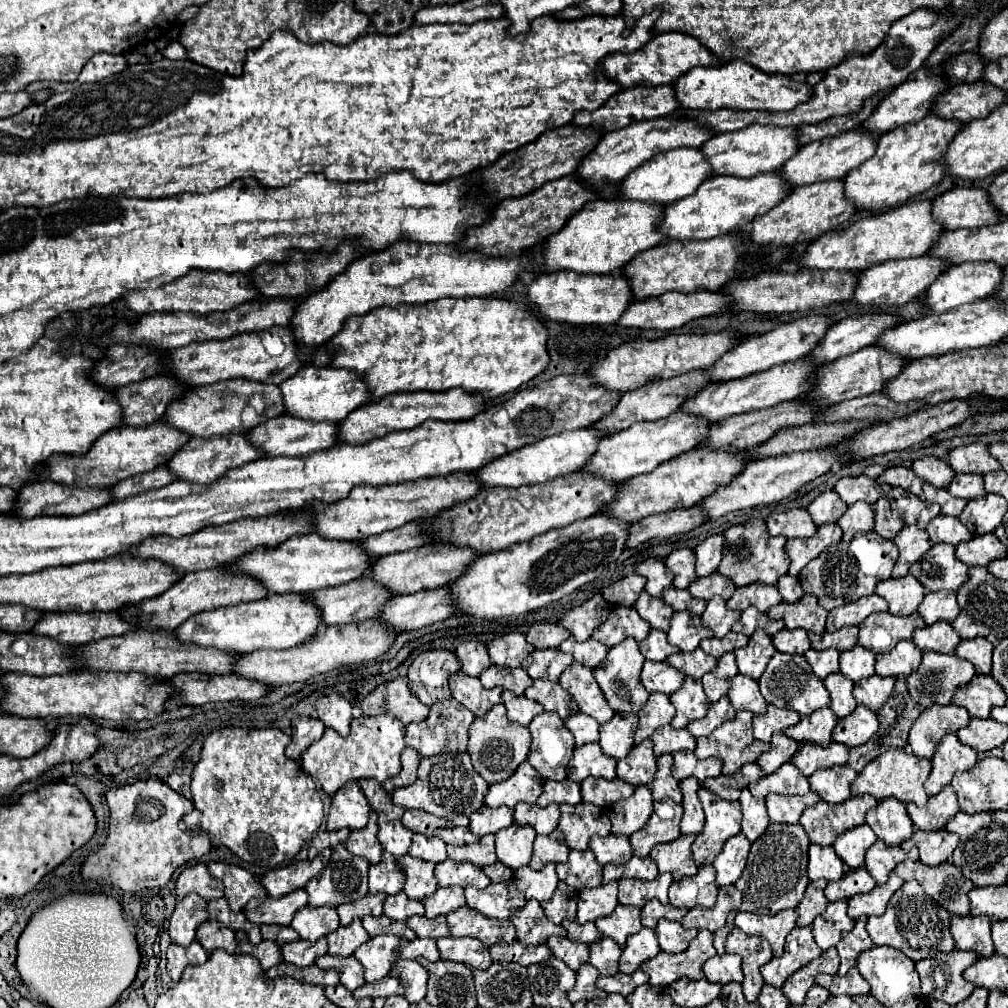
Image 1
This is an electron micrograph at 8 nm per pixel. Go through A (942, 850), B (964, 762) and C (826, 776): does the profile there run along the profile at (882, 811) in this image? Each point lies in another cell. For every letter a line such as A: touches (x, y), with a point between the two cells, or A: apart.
A: touches (908, 837)
B: apart
C: apart

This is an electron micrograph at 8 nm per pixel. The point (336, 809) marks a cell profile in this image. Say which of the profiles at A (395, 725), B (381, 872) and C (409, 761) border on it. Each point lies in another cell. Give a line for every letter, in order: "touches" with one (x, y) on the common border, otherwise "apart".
A: touches (343, 784)
B: apart
C: apart

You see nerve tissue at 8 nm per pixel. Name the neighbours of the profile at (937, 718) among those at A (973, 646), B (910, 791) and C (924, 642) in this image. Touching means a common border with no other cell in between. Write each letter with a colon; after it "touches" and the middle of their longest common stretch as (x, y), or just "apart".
A: apart
B: touches (921, 756)
C: apart

